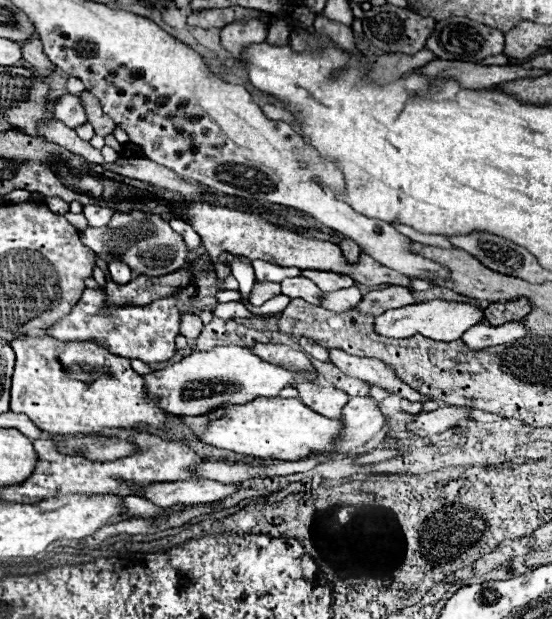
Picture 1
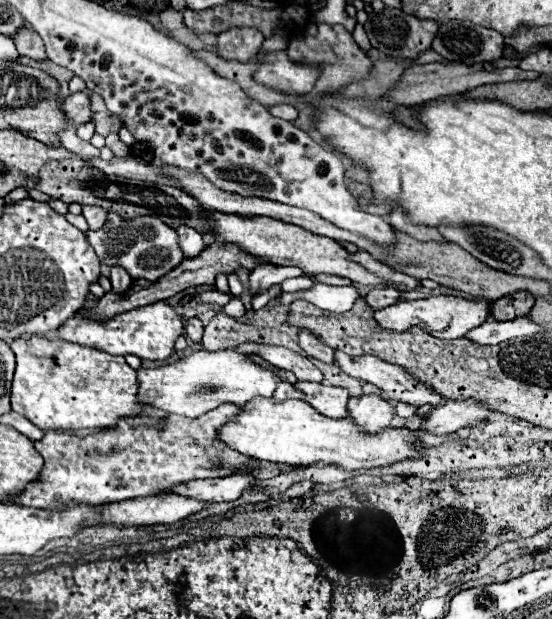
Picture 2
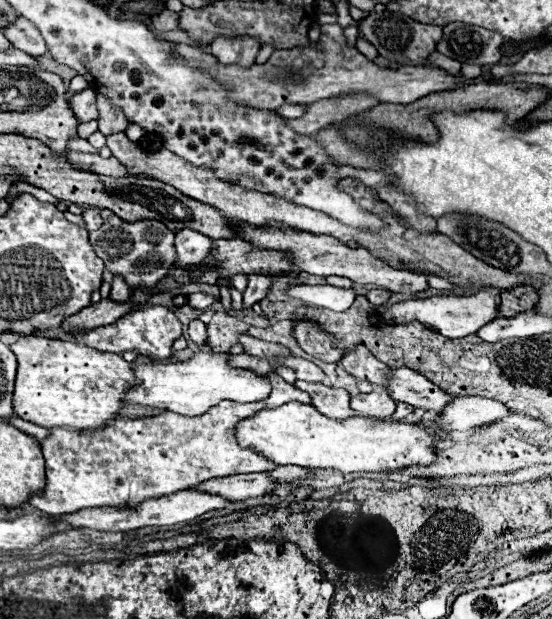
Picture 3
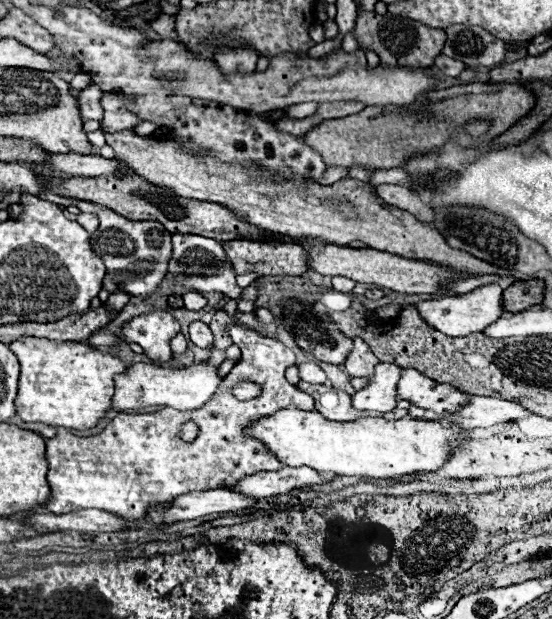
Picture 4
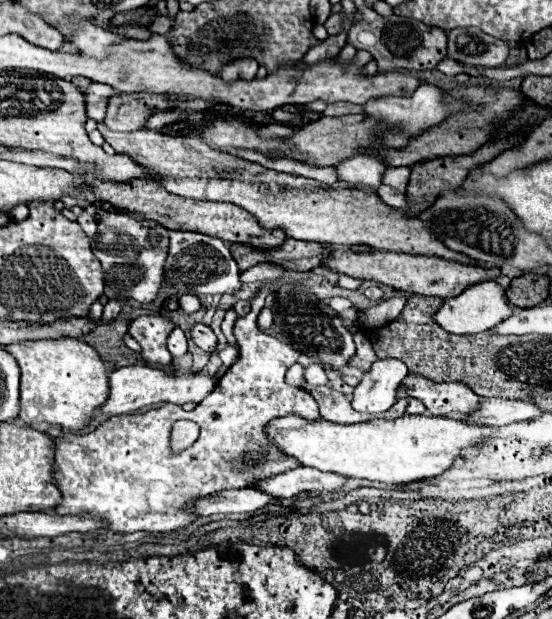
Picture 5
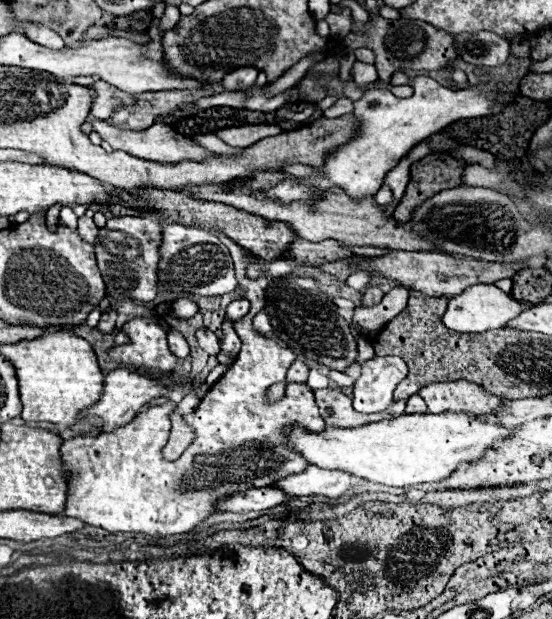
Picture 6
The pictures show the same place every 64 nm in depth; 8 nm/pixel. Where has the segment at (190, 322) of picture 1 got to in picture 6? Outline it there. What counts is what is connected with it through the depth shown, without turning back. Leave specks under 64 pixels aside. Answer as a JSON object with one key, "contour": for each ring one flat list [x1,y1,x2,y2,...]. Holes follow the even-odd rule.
{"contour":[[200,328,196,332,196,338,198,338,198,344,204,352,208,352,210,356,216,356,220,352,220,340,216,338,214,332,210,332,208,328]]}

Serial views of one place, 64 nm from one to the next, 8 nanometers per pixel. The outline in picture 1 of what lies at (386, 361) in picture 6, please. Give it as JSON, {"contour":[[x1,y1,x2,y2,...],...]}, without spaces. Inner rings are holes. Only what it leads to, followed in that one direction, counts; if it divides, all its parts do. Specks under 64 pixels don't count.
{"contour":[[350,398,340,420,346,428,342,430,342,442,336,446,338,452,356,452,388,424,374,398]]}

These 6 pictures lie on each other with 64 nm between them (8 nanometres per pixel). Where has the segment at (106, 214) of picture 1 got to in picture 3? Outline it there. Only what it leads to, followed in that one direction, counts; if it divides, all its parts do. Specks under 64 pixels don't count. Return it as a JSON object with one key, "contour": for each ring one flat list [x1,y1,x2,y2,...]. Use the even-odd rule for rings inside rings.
{"contour":[[88,208,88,210,84,210,84,212,82,212,82,218,84,218,84,222,86,222,88,232,94,232,94,230,98,230,98,228,102,226,102,218,100,218,100,210,98,210,98,208]]}

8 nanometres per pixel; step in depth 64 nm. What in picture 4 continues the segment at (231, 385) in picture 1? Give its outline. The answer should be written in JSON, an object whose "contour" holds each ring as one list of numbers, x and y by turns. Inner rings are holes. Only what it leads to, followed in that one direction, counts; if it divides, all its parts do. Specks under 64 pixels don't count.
{"contour":[[134,364,126,368,124,374,116,376,116,390,112,396,112,410,124,412,132,408,144,406,172,406,176,410,196,410,204,402,208,402,218,390,222,378,218,376,218,368,206,364,192,364,186,368,160,368,152,364],[244,382,234,388,234,396,240,400,250,400,250,398,256,398,258,394,260,394,260,388,258,384,252,384,252,382]]}

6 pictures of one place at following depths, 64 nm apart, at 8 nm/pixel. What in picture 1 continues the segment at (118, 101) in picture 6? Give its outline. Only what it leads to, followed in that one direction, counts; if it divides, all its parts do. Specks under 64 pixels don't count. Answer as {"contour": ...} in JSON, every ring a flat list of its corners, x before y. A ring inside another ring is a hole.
{"contour":[[64,94,60,96,56,102,54,102,54,118,64,122,66,126,70,128,76,128,76,126,82,126,86,122,86,110,84,110,84,104,80,100,80,96,76,94]]}

